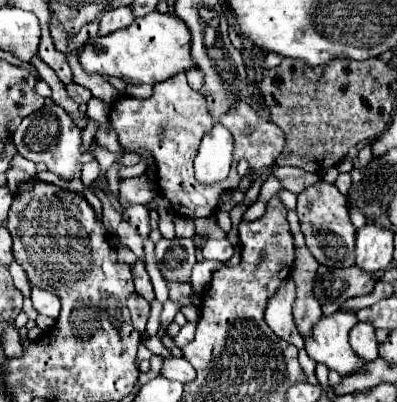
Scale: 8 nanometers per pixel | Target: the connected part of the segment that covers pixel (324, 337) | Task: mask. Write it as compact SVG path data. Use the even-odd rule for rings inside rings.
M340 309L332 315L322 315L320 321L312 327L310 337L306 339L308 355L328 365L328 369L338 371L340 375L356 373L364 361L352 353L348 343L350 327L358 323L356 313L350 309Z

